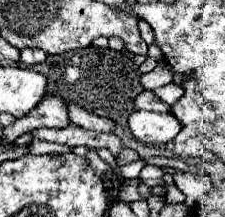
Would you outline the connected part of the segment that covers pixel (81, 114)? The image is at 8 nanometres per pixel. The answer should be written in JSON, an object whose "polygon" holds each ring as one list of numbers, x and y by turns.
{"polygon":[[66,101,66,109,70,113,70,121,80,125,80,127,86,127,86,129,92,129,92,131,112,131,114,123,112,121,106,121,94,113,88,113,86,109,78,107,78,105,72,105]]}

